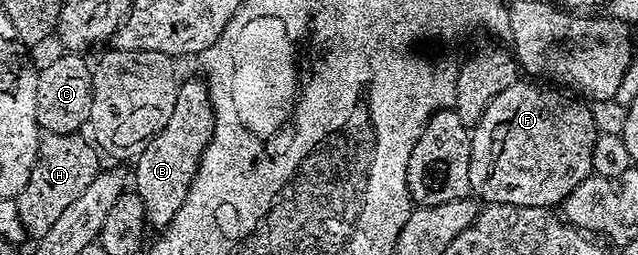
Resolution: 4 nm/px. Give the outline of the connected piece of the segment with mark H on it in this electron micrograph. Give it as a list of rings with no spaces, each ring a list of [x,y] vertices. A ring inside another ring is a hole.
[[[82,134],[43,135],[38,141],[38,157],[32,170],[32,178],[28,178],[28,186],[16,197],[20,218],[24,218],[24,226],[31,237],[40,238],[52,230],[56,218],[71,202],[76,202],[84,190],[92,183],[92,178],[100,170],[99,153],[95,145]]]

